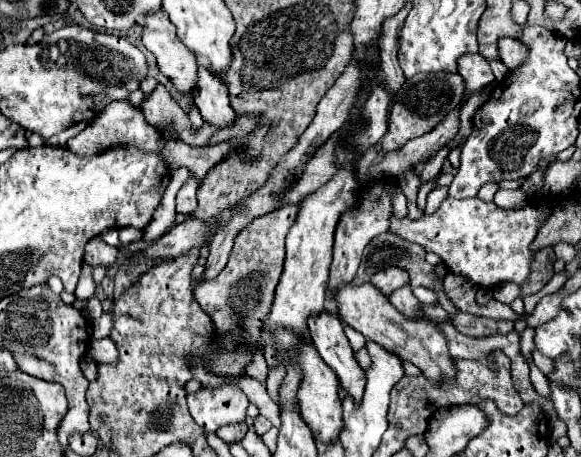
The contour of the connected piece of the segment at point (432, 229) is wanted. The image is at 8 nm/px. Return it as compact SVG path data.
M449 196L441 202L433 216L425 216L413 222L409 218L397 222L391 216L391 230L397 236L423 246L427 252L439 254L449 272L461 274L473 284L479 284L479 288L489 290L505 282L523 286L529 280L531 264L537 254L537 250L531 248L531 242L547 220L549 214L531 204L509 212L493 202L483 202L479 198L455 200Z

